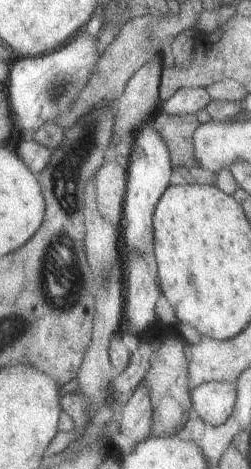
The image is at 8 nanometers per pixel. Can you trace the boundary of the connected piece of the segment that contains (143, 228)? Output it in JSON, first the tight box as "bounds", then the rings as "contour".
{"bounds":[124,120,174,256],"contour":[[[148,120],[142,124],[142,128],[132,136],[132,154],[130,154],[130,188],[126,198],[126,210],[124,210],[124,236],[128,242],[128,248],[138,250],[142,256],[156,256],[156,228],[154,228],[154,216],[156,208],[166,196],[166,190],[170,188],[170,178],[174,174],[172,166],[172,154],[168,148],[168,142],[160,136],[160,130],[156,130],[156,120]]]}

